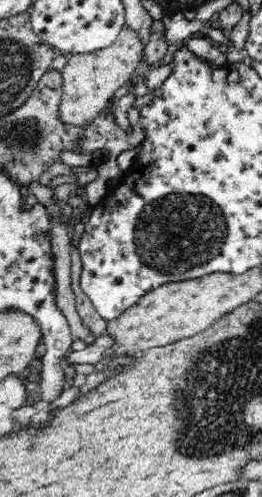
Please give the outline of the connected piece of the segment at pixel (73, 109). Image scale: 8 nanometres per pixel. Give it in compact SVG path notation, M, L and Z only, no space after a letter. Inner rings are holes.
M125 25L109 47L91 53L68 55L67 63L61 70L63 97L59 104L59 119L75 127L89 127L107 107L117 89L135 75L144 47L138 33Z

